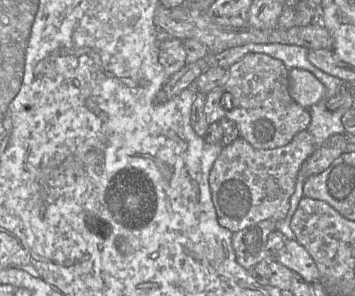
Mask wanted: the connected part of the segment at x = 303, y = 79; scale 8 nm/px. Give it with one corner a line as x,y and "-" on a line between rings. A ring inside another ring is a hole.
294,68
289,70
289,92
293,100
305,109
325,97
325,86
309,71

